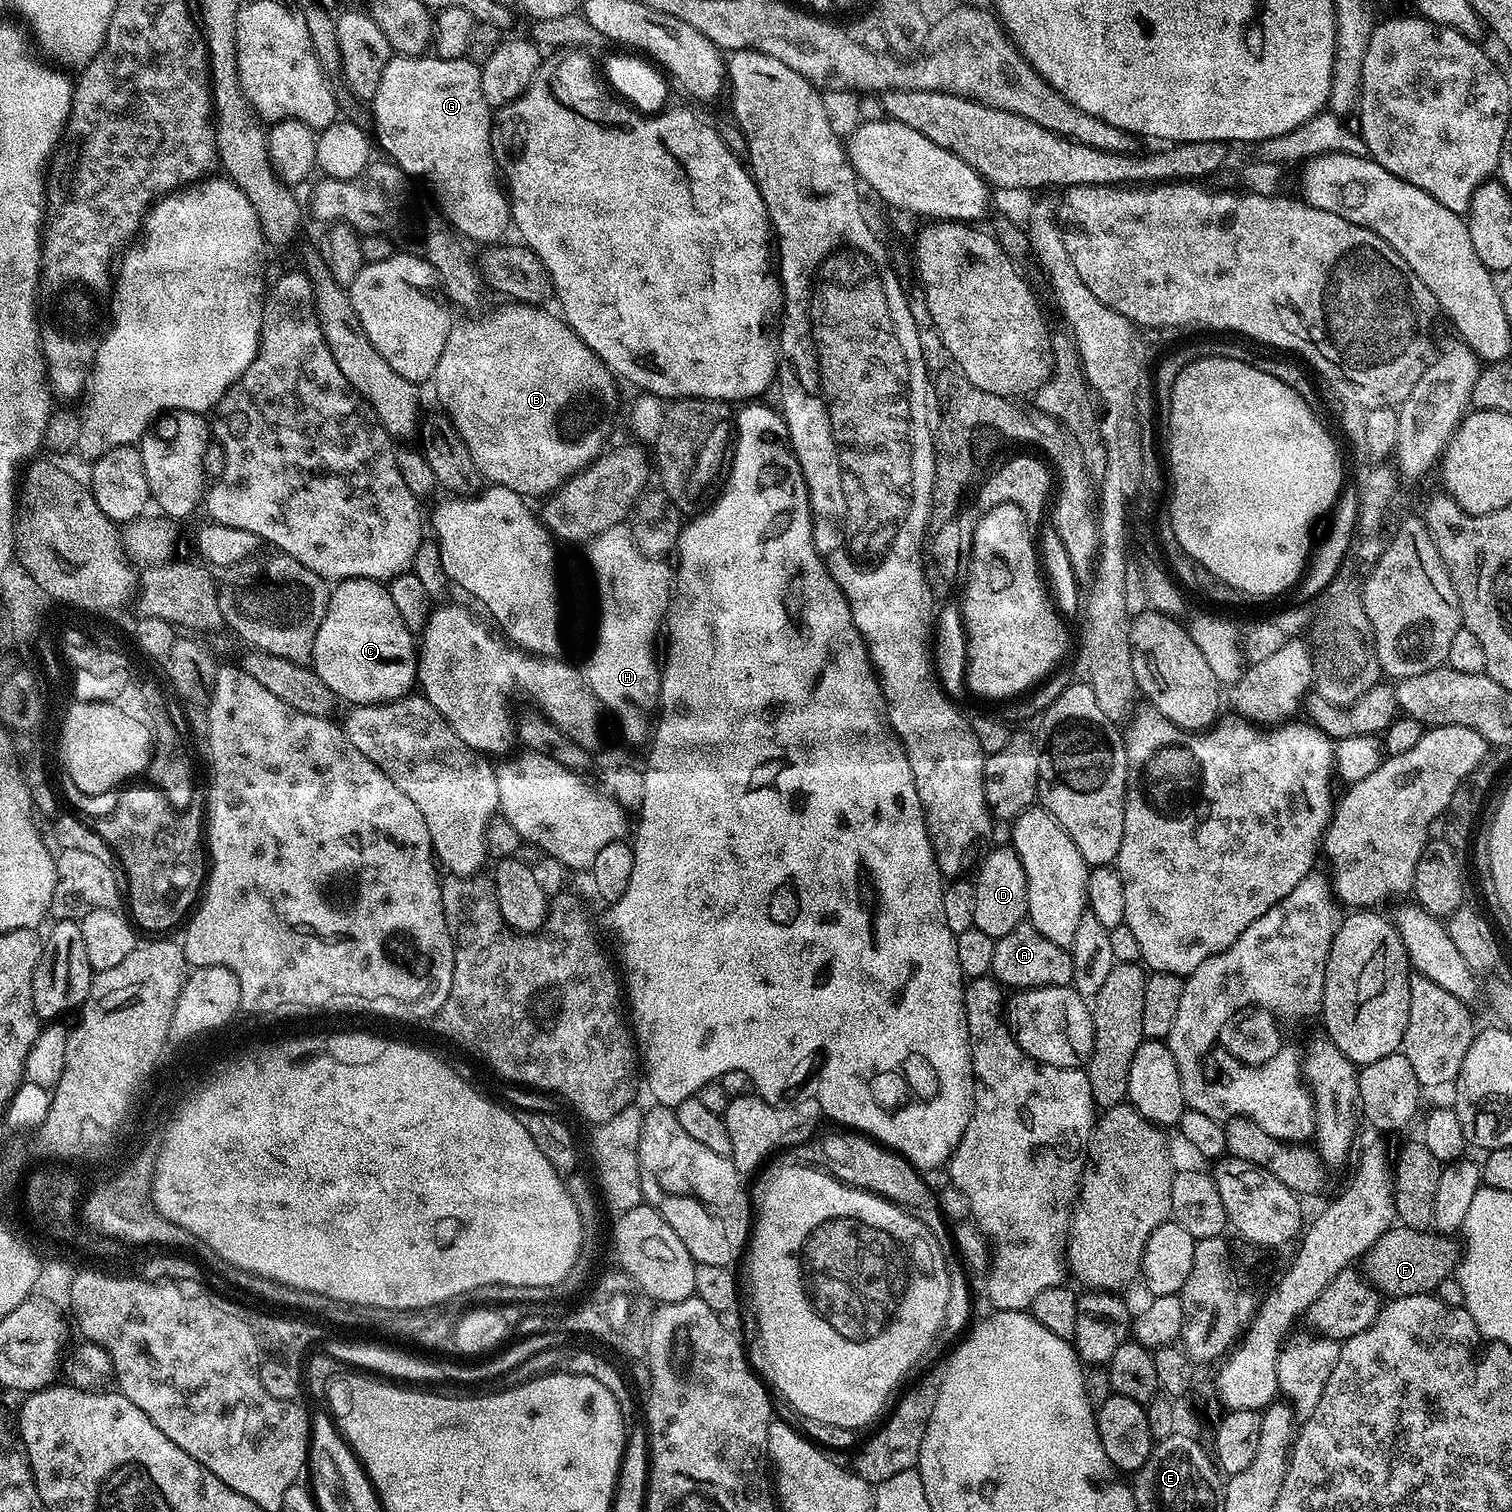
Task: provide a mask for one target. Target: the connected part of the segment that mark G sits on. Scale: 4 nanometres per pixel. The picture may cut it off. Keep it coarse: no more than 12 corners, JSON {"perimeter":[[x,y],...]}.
{"perimeter":[[393,55],[372,96],[387,159],[461,237],[510,228],[481,65]]}

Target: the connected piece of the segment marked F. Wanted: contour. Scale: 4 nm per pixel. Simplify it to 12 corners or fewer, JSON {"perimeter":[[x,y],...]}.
{"perimeter":[[1393,1225],[1361,1273],[1391,1299],[1431,1293],[1455,1271],[1459,1247]]}

